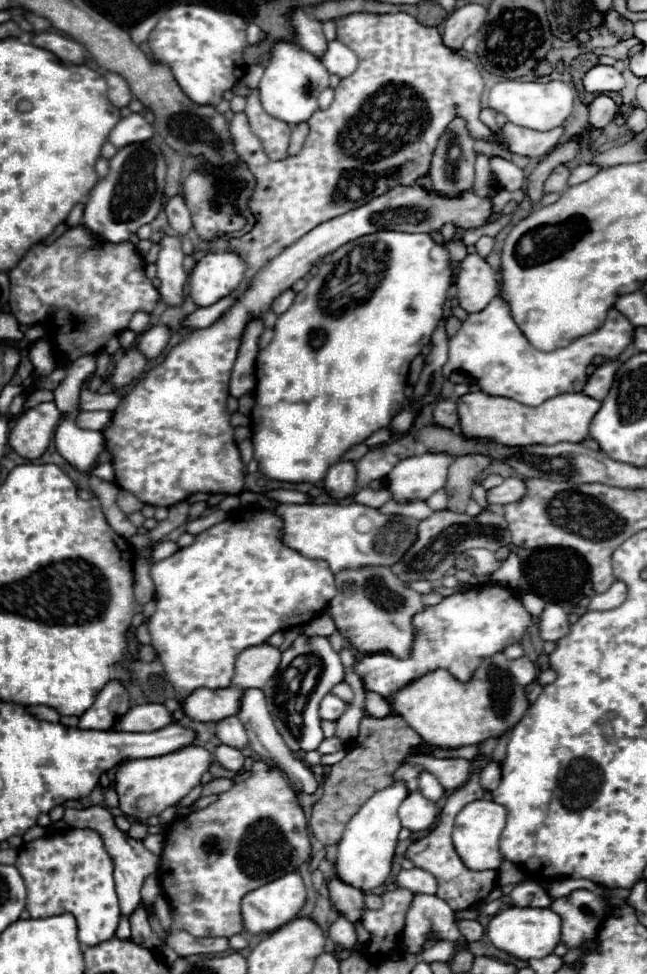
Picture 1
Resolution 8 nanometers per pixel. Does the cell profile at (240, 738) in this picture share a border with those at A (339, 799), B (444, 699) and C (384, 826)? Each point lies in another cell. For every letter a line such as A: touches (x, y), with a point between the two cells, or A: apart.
A: apart
B: apart
C: apart

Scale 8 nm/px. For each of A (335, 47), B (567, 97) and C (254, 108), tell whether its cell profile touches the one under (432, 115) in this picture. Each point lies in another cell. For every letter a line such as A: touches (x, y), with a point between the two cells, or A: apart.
A: touches (354, 53)
B: touches (484, 97)
C: touches (260, 142)

